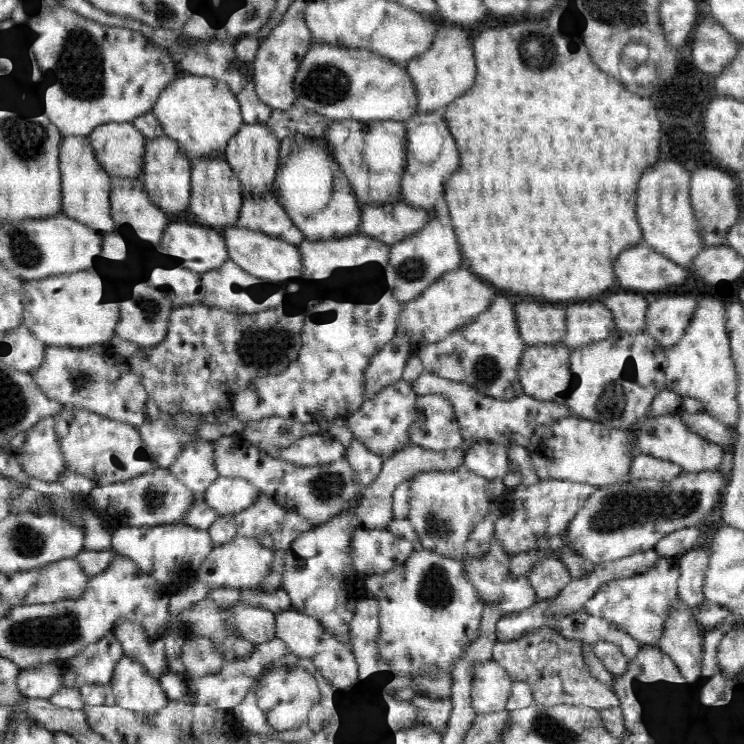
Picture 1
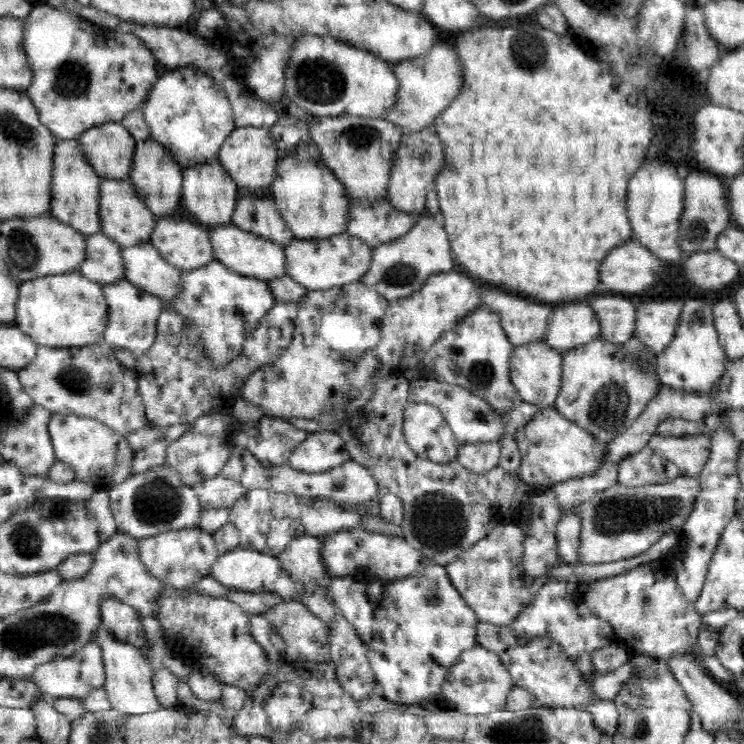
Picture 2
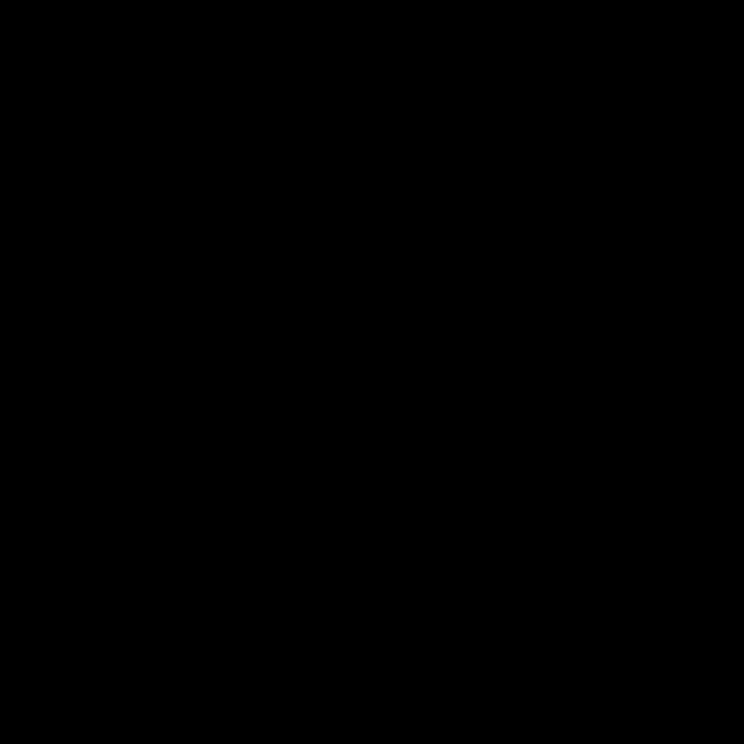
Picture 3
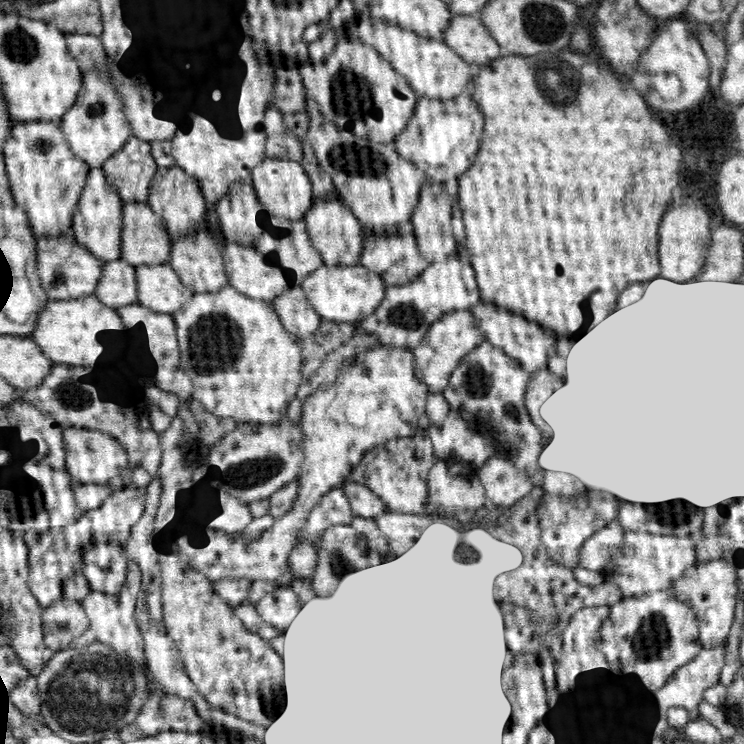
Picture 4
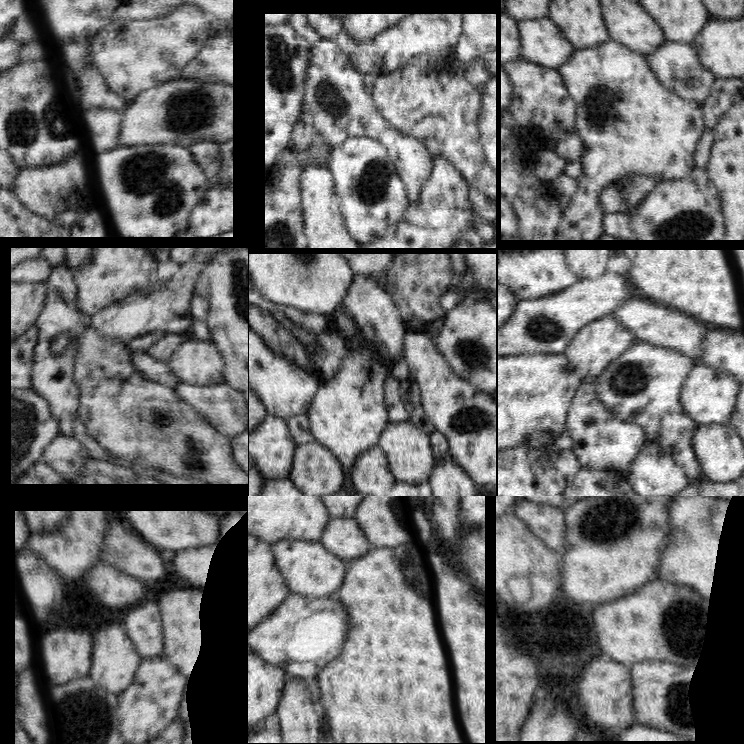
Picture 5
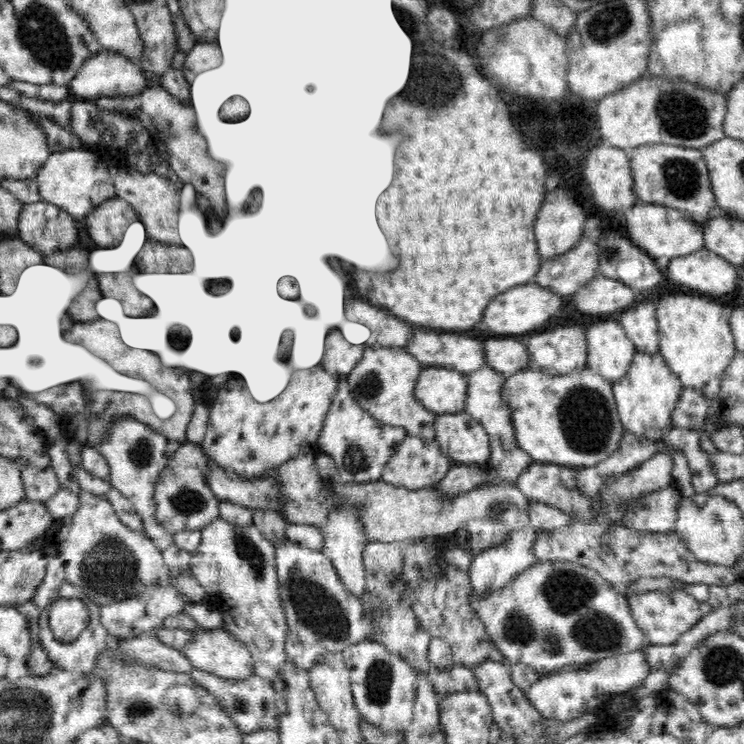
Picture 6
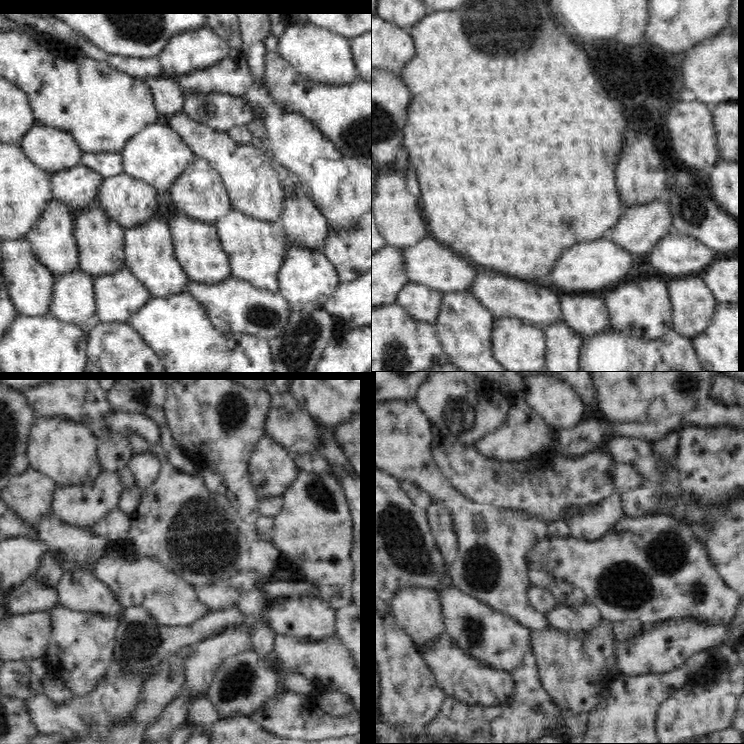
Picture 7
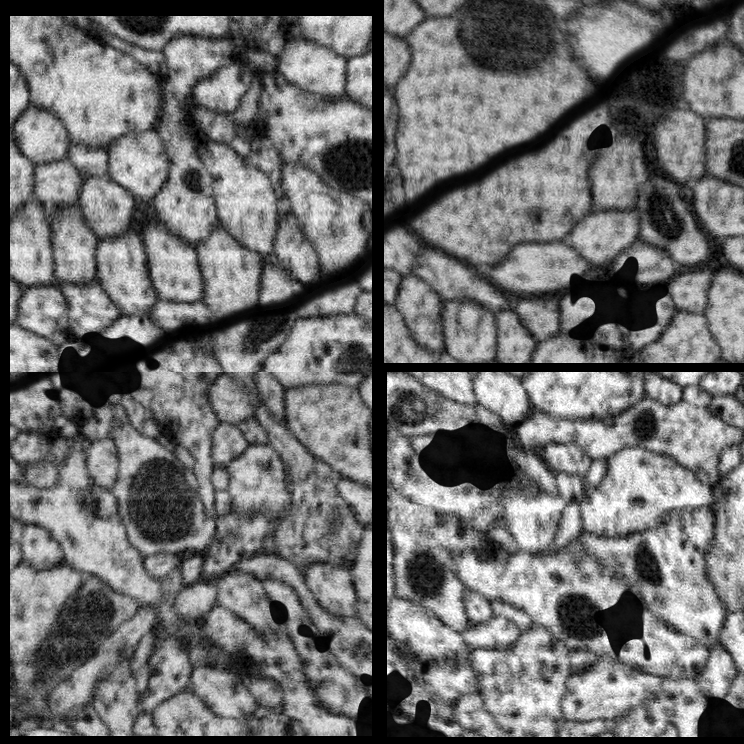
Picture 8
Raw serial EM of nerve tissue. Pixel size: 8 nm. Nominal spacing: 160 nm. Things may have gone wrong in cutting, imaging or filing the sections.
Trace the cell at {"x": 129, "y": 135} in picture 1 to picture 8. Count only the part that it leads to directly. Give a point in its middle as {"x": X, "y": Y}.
{"x": 57, "y": 184}

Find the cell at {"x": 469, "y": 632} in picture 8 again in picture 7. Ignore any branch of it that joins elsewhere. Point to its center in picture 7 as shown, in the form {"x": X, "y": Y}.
{"x": 572, "y": 618}

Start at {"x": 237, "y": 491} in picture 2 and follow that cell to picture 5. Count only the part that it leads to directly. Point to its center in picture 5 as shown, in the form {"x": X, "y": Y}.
{"x": 118, "y": 268}

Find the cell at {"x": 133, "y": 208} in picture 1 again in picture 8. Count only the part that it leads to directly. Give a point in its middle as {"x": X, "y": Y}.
{"x": 74, "y": 248}

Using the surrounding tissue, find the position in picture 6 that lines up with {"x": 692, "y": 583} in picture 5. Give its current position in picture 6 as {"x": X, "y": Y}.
{"x": 694, "y": 66}

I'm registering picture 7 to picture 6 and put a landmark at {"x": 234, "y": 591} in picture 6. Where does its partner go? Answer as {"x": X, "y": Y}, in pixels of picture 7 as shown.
{"x": 317, "y": 544}

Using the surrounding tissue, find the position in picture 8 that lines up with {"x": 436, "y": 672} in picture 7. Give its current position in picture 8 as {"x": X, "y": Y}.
{"x": 357, "y": 669}

